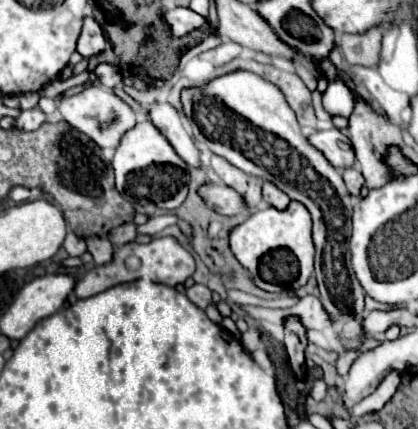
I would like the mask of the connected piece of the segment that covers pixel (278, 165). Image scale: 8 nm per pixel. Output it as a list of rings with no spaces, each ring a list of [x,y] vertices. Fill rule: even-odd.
[[[240,70],[230,72],[224,76],[218,76],[210,80],[208,84],[200,88],[184,88],[182,90],[182,120],[190,132],[190,136],[196,142],[206,142],[208,148],[228,160],[232,166],[240,168],[242,172],[250,176],[260,176],[264,182],[276,184],[282,192],[286,192],[292,200],[304,204],[308,212],[312,214],[312,240],[316,246],[316,262],[314,262],[314,274],[320,290],[320,300],[324,304],[324,310],[328,316],[332,316],[332,324],[336,324],[338,338],[346,344],[346,348],[356,350],[358,344],[364,340],[360,336],[360,320],[364,320],[364,290],[360,288],[360,282],[356,280],[350,264],[350,232],[352,232],[352,196],[346,190],[346,184],[342,180],[342,174],[328,164],[326,156],[312,144],[308,144],[308,138],[302,134],[300,124],[296,120],[296,114],[292,108],[288,108],[288,102],[284,100],[284,94],[280,88],[276,88],[272,82],[256,76],[254,72]]]

